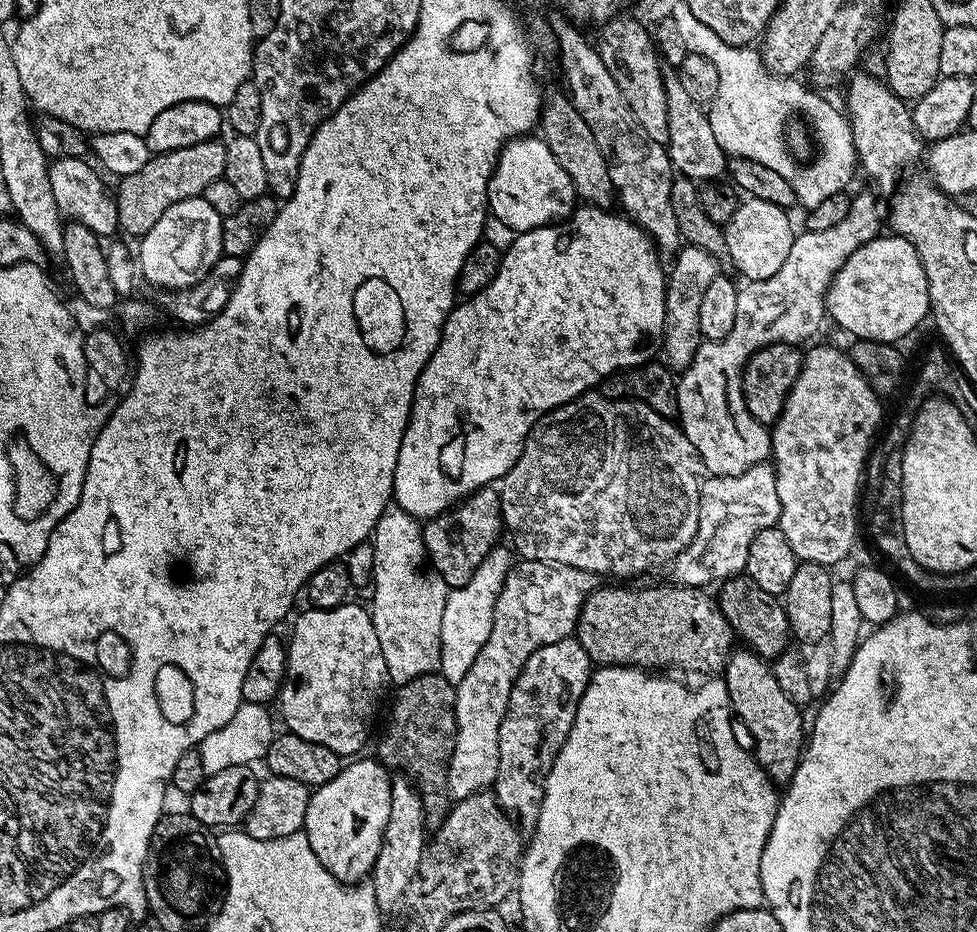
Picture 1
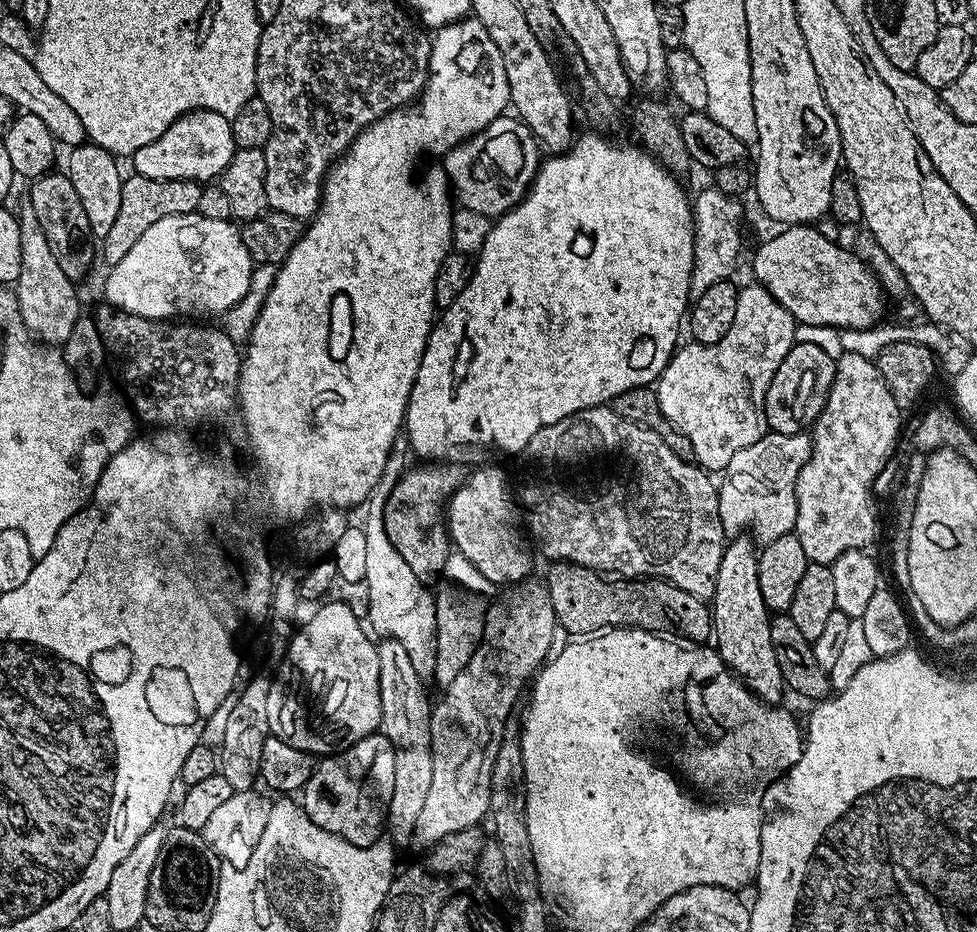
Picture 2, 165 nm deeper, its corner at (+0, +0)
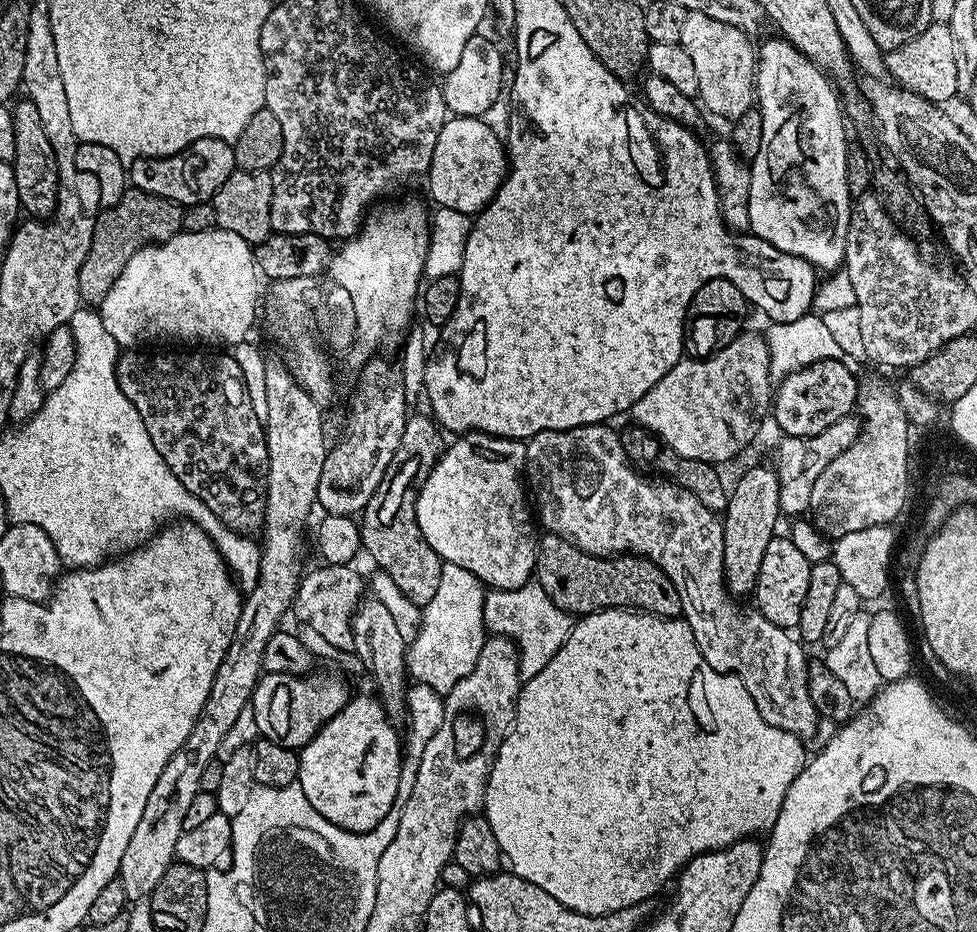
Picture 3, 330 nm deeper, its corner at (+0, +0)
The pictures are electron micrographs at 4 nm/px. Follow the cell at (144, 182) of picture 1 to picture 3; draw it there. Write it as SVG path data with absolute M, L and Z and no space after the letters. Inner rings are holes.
M129 187L116 205L105 207L100 213L101 216L95 217L92 226L90 254L86 262L82 262L82 270L78 270L78 294L81 301L88 306L98 306L104 301L106 294L110 294L110 286L118 282L118 274L126 270L126 262L130 262L130 258L134 258L134 254L138 254L140 248L147 248L150 244L164 244L184 227L184 208L181 205L164 196L146 194L141 188Z

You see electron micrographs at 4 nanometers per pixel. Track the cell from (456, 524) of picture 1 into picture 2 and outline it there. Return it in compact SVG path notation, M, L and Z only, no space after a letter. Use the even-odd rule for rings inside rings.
M424 462L419 465L421 468L415 468L415 466L409 467L401 476L398 486L394 486L394 491L391 492L390 498L386 502L386 510L384 511L384 521L386 522L386 534L390 537L390 542L394 542L394 550L398 550L398 554L402 554L403 560L410 565L410 570L414 570L414 574L422 581L423 584L431 585L441 575L441 572L446 566L447 558L450 553L450 537L448 535L448 529L446 527L446 509L449 500L451 500L453 494L467 482L470 475L469 465L463 462Z

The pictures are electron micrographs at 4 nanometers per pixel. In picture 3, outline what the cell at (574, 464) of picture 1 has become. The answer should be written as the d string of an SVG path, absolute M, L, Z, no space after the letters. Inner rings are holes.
M607 423L587 424L570 430L546 430L534 434L527 441L526 450L526 484L530 496L536 499L534 512L539 523L544 523L545 533L561 536L570 541L578 550L586 550L586 554L595 556L619 556L631 554L645 556L654 562L674 582L678 594L684 599L682 619L688 623L694 634L694 642L719 672L730 672L750 690L750 698L754 698L754 706L758 706L758 714L770 722L770 726L778 726L790 734L801 738L821 723L821 716L816 712L807 689L808 665L805 645L789 629L774 626L755 607L739 608L737 601L728 591L724 581L724 522L717 513L711 512L694 494L685 488L669 482L664 478L647 480L636 465L628 459L626 450L620 441L620 432L608 428Z

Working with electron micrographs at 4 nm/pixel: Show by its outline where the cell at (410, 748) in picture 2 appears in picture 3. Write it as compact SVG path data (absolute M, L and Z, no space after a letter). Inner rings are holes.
M374 598L361 599L352 615L352 632L354 646L356 647L355 659L360 659L364 663L365 670L372 675L372 680L376 683L374 692L380 703L384 705L384 711L392 718L397 718L396 716L403 717L405 715L405 691L410 684L407 658L405 656L406 641L402 638L398 625L394 623L390 610L386 610L386 606L382 606L382 602L378 602Z

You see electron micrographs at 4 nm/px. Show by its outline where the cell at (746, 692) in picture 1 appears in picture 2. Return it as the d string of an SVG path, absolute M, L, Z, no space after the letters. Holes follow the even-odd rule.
M732 538L725 543L710 601L712 636L716 653L729 672L739 678L758 699L779 705L783 701L780 699L786 695L786 687L778 666L775 644L771 640L773 617L766 602L762 602L762 590L758 586L759 561L757 545L751 539Z

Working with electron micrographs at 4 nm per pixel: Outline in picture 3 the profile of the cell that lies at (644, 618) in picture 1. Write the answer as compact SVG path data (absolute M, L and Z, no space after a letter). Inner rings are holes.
M544 534L539 537L534 579L542 586L542 590L546 590L554 606L576 618L589 616L592 612L602 612L606 608L627 608L638 612L649 612L652 616L669 618L679 617L684 610L684 599L678 594L674 582L670 582L664 571L645 556L621 554L607 557L586 554L586 550L578 550L578 546L574 546L561 536Z

